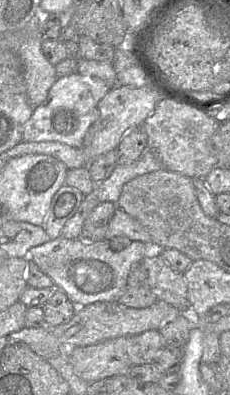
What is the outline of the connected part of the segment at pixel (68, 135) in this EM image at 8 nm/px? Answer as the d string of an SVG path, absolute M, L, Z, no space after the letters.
M79 72L58 77L46 99L34 108L24 124L23 141L57 141L81 148L88 129L97 119L97 105L111 88L106 81Z

